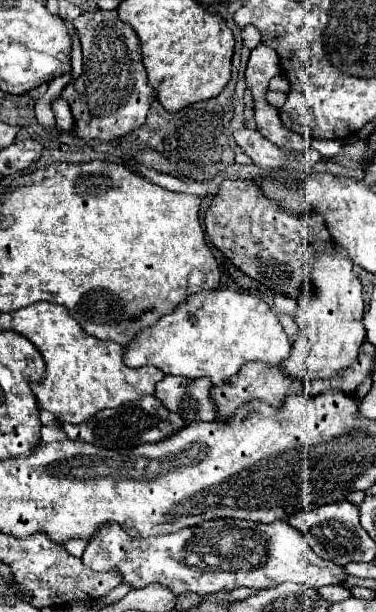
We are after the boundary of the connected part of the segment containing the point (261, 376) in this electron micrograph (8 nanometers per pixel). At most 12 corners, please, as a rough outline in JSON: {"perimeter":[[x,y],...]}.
{"perimeter":[[243,365],[229,385],[211,389],[215,419],[239,405],[265,401],[279,409],[307,385],[287,381],[279,367]]}

